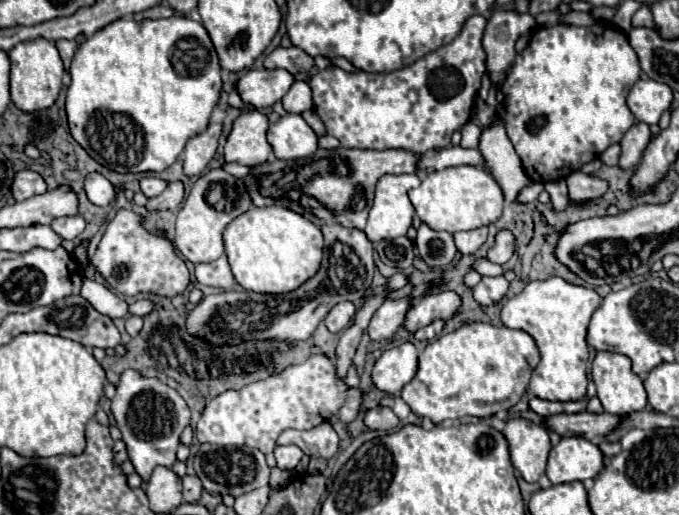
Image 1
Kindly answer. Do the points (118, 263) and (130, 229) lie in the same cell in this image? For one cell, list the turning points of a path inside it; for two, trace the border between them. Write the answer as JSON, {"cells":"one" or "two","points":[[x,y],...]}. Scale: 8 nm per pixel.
{"cells":"one","points":[[121,255],[114,232]]}

